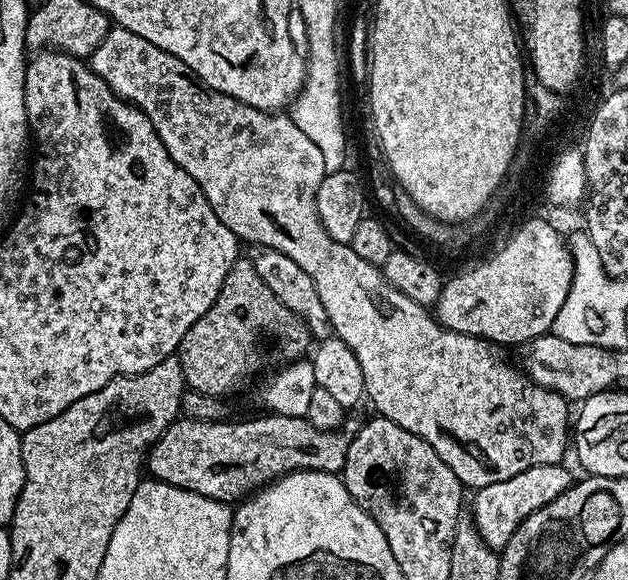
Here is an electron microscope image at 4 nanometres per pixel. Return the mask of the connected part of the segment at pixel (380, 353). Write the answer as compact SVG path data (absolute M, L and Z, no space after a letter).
M113 25L102 40L102 44L98 44L98 48L90 56L90 65L94 73L102 76L102 80L106 80L106 84L117 96L124 99L125 102L131 102L133 106L137 106L152 121L166 152L170 152L172 159L186 172L190 172L190 176L194 176L198 188L202 188L202 192L206 196L210 208L214 208L218 220L222 220L222 224L226 224L226 228L230 228L230 232L234 232L241 243L274 248L278 252L290 256L290 260L294 260L294 264L299 264L306 272L306 276L310 276L310 280L314 280L314 288L318 288L318 300L322 300L322 308L326 308L331 333L335 337L341 338L346 344L346 348L350 348L350 352L354 352L354 356L358 356L358 365L362 368L364 393L367 401L369 403L372 401L372 406L376 409L373 411L381 418L394 420L394 424L406 428L406 432L414 432L414 436L426 440L426 444L430 444L430 448L434 448L434 452L438 452L438 456L442 456L446 468L450 468L450 472L454 472L454 476L458 476L461 486L479 488L486 484L510 480L510 476L518 476L522 472L526 472L526 468L538 468L542 464L555 466L565 461L564 449L567 446L569 449L570 446L570 414L568 418L570 403L568 399L559 394L557 390L539 386L533 378L529 378L524 373L523 369L516 367L515 370L500 355L502 350L499 345L487 342L485 338L475 338L469 334L459 334L453 330L447 330L445 326L436 321L430 313L429 307L410 300L410 296L402 296L402 292L398 292L390 285L384 278L381 267L362 260L362 256L358 256L358 252L354 252L349 243L334 241L326 232L326 228L322 228L318 205L318 188L326 173L322 152L314 145L314 140L310 140L310 136L306 136L306 132L302 132L302 128L298 128L298 124L294 124L291 116L284 112L259 110L242 100L236 100L234 96L226 96L217 90L209 90L207 86L197 81L186 68L186 64L182 64L182 60L170 56L170 52L150 44L150 40L142 40L142 36L118 25Z

